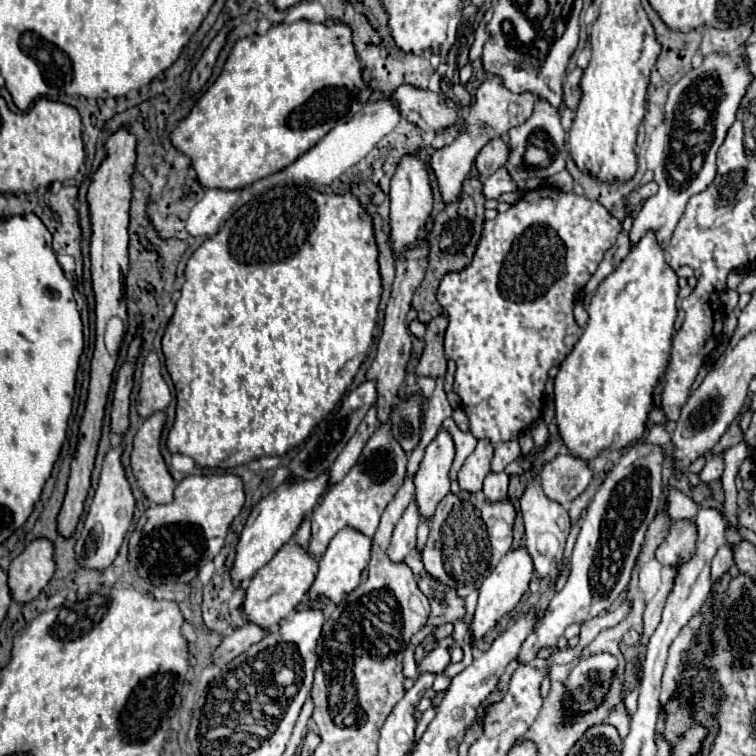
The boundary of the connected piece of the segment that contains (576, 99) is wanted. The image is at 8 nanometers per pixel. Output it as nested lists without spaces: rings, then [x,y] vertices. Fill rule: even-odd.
[[[576,67],[572,73],[568,73],[564,77],[564,105],[570,107],[570,109],[576,109],[578,103],[580,103],[580,97],[582,97],[582,91],[580,91],[580,79],[582,79],[582,69]]]

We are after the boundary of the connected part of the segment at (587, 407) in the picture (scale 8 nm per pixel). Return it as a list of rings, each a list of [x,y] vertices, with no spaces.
[[[646,233],[646,237],[642,237],[642,241],[614,269],[614,273],[598,285],[588,305],[588,325],[574,349],[560,363],[558,375],[554,379],[558,433],[572,457],[590,463],[602,451],[620,451],[644,435],[648,413],[652,411],[652,393],[660,377],[664,375],[670,359],[676,321],[676,299],[678,277],[674,269],[666,265],[664,249],[654,241],[652,233]]]

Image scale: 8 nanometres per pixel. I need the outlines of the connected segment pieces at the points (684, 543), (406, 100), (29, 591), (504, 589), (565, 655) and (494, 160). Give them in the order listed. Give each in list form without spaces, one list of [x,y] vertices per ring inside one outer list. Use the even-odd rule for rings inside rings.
[[[694,519],[672,521],[664,541],[656,549],[656,559],[662,565],[676,567],[680,571],[680,567],[694,557],[696,539],[698,539],[698,531]]]
[[[402,85],[396,89],[396,99],[400,109],[404,111],[406,119],[416,123],[422,131],[424,146],[431,149],[431,143],[434,140],[435,133],[446,131],[448,127],[462,127],[460,117],[458,117],[458,105],[448,107],[446,97],[440,93],[424,91],[424,89],[414,89]]]
[[[48,537],[32,539],[10,563],[8,585],[16,601],[32,601],[52,579],[56,569],[54,547]]]
[[[520,547],[516,551],[508,551],[504,555],[504,559],[498,563],[498,567],[494,569],[494,573],[490,573],[490,577],[486,577],[486,581],[480,587],[478,607],[476,607],[474,619],[468,629],[470,637],[480,641],[488,631],[492,631],[498,625],[498,621],[518,605],[518,601],[522,599],[524,591],[528,589],[528,583],[532,577],[534,577],[534,567],[532,567],[532,561],[530,561],[530,555],[526,553],[526,549]]]
[[[574,647],[574,649],[566,649],[566,651],[554,651],[552,655],[550,655],[550,663],[570,663],[570,661],[574,661],[576,657],[580,655],[580,647]]]
[[[502,137],[486,143],[476,155],[476,169],[480,173],[480,179],[486,179],[496,169],[500,169],[506,163],[506,157],[508,157],[508,145],[504,143]]]

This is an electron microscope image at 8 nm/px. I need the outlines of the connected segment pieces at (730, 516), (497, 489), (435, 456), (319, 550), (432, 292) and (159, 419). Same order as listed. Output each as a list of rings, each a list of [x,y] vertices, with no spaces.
[[[740,443],[736,447],[730,447],[724,455],[726,461],[726,469],[722,475],[722,485],[726,491],[726,501],[724,501],[724,509],[726,509],[726,519],[736,525],[736,485],[734,485],[734,477],[738,475],[738,469],[742,465],[742,461],[750,455],[750,449],[746,447],[746,443]]]
[[[490,473],[484,479],[484,495],[490,503],[498,503],[508,493],[508,475],[506,473]]]
[[[440,431],[436,439],[424,449],[424,457],[420,461],[420,469],[414,475],[416,489],[416,505],[418,513],[426,519],[432,519],[436,505],[450,493],[450,477],[448,471],[454,461],[454,441],[448,431]]]
[[[382,425],[376,429],[376,433],[368,439],[358,463],[350,469],[350,473],[334,485],[318,503],[318,507],[312,513],[312,537],[308,545],[308,553],[312,557],[320,557],[326,551],[326,545],[330,543],[330,537],[334,537],[340,529],[352,527],[368,537],[372,537],[378,529],[378,521],[386,509],[386,505],[394,499],[396,491],[404,483],[404,471],[406,471],[406,453],[402,453],[402,447],[398,441],[394,441],[390,427]]]
[[[468,177],[464,181],[464,197],[462,201],[456,201],[452,205],[448,205],[444,211],[440,211],[434,217],[434,225],[432,231],[428,235],[428,269],[426,269],[426,277],[422,281],[422,285],[416,289],[414,293],[414,301],[412,307],[418,311],[418,319],[422,323],[430,323],[432,317],[442,313],[440,303],[436,301],[436,291],[438,291],[438,283],[440,279],[448,273],[448,271],[458,271],[464,269],[476,251],[476,245],[480,241],[482,235],[482,225],[484,225],[484,193],[482,193],[482,183],[476,177]]]
[[[162,411],[152,413],[136,431],[134,447],[130,453],[130,467],[138,487],[152,503],[166,503],[174,497],[174,479],[170,477],[166,463],[160,455],[160,435],[166,415]]]

